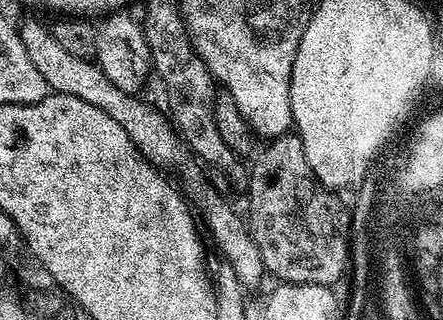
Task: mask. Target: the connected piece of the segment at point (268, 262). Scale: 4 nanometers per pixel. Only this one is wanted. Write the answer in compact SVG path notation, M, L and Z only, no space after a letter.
M295 133L277 135L264 144L265 148L256 152L253 167L248 168L249 217L247 226L259 253L262 255L264 270L274 275L281 283L302 283L303 285L323 285L333 287L347 270L347 259L341 255L316 255L325 243L321 239L350 238L350 212L340 203L338 196L325 187L315 177L307 157L303 153L303 141Z

